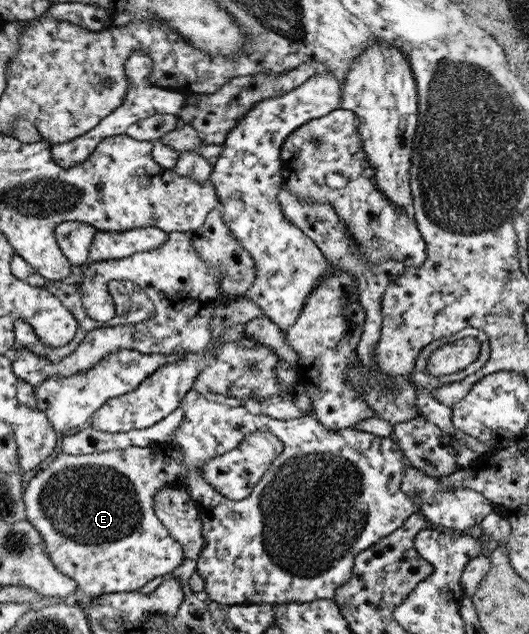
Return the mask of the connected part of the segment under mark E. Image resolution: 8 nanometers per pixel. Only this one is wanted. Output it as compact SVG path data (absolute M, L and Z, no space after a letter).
M156 444L151 446L131 446L127 449L111 449L85 455L69 455L66 449L55 453L48 460L47 467L37 471L37 474L31 478L28 487L23 492L26 520L42 535L45 551L47 555L50 555L50 560L54 563L55 569L63 575L74 579L78 583L78 589L83 593L89 596L98 596L138 590L152 579L155 579L155 577L171 573L176 567L179 567L184 558L183 548L174 537L169 535L169 530L154 514L154 497L166 485L181 484L184 481L182 460L183 453L178 448L173 447L173 445L157 447Z

